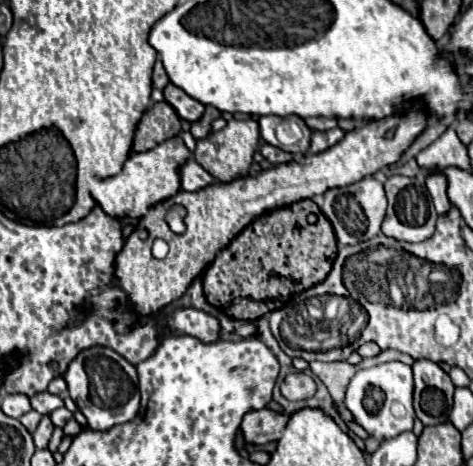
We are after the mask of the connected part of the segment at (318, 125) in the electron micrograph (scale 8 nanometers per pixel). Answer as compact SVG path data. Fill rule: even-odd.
M310 117L310 119L306 119L306 125L310 127L310 131L326 131L326 129L334 129L336 127L336 119Z

